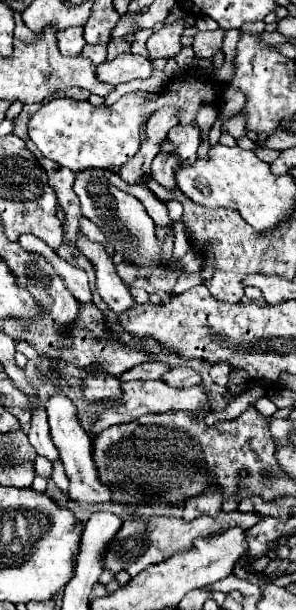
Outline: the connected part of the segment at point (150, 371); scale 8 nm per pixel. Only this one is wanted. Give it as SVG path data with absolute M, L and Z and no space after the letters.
M156 361L154 363L142 363L142 365L130 369L128 373L122 373L120 379L122 381L132 381L132 379L142 379L142 381L146 381L146 379L160 379L166 371L170 371L170 367L166 363L156 363Z

